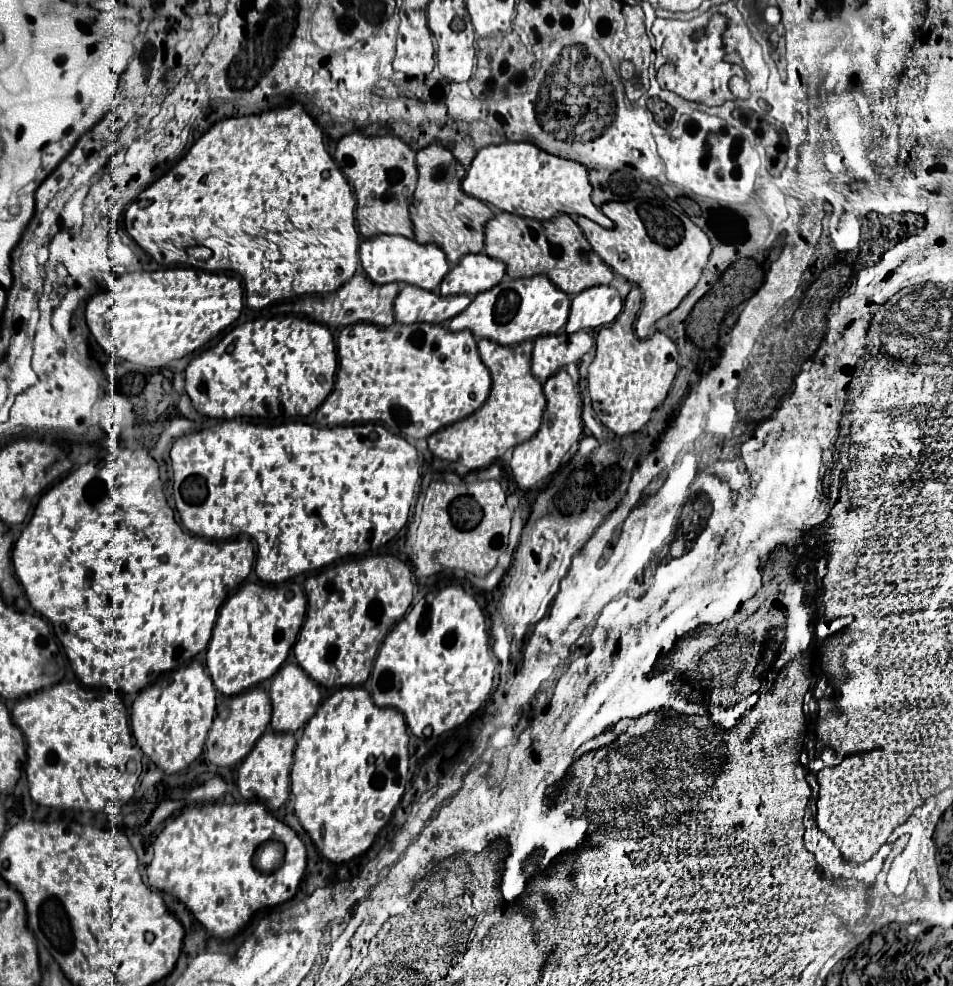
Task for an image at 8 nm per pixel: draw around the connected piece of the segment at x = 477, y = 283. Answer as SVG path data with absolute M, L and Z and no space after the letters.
M485 253L479 255L465 255L459 265L455 265L445 281L439 287L439 293L445 295L477 295L489 291L497 285L505 275L505 265L497 259L487 257Z

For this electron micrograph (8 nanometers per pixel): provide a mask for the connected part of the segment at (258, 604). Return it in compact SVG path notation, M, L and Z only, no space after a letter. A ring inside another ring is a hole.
M285 581L281 585L243 583L221 607L217 625L213 629L213 635L211 635L211 641L207 647L207 669L213 679L215 689L223 695L237 695L237 693L257 687L261 681L273 677L297 641L297 635L305 621L305 609L307 609L305 593L295 581Z

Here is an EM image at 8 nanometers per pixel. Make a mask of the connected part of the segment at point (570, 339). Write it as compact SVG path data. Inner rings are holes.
M587 331L573 335L561 333L561 337L549 337L549 341L535 341L533 345L533 375L545 381L569 363L579 363L591 351L593 337Z

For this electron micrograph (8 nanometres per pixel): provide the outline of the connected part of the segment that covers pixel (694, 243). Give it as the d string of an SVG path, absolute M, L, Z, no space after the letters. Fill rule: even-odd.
M659 199L643 201L643 219L639 217L639 207L635 201L611 201L601 207L601 211L615 221L613 229L603 229L601 225L589 221L587 217L575 217L577 225L583 229L593 251L601 257L605 265L613 269L615 275L637 285L643 291L643 305L637 317L635 333L639 339L651 337L653 325L669 315L685 299L685 295L697 285L703 267L711 255L711 243L703 229L699 229L683 211L677 211ZM655 227L671 231L675 227L675 245L665 247L655 239Z

